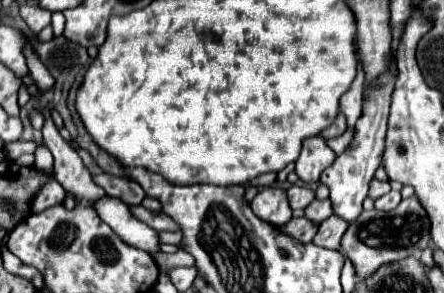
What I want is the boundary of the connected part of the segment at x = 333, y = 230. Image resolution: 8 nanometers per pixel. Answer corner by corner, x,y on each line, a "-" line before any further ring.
331,215
329,219
325,219
325,221
319,225
317,235
313,237
313,245
339,251
339,247
341,247
341,237
343,237
345,231
347,231
345,221
341,221
339,217
333,217
333,215

